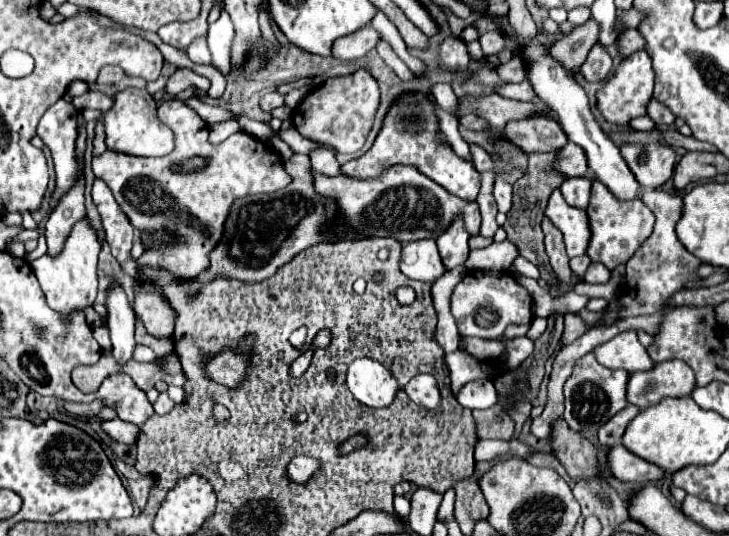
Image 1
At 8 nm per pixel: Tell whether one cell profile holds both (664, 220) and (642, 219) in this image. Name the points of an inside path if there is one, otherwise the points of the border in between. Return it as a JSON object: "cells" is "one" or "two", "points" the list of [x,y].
{"cells":"two","points":[[626,264],[637,252],[637,249],[640,249],[641,245],[651,236],[655,226],[653,212],[645,204],[639,202]]}

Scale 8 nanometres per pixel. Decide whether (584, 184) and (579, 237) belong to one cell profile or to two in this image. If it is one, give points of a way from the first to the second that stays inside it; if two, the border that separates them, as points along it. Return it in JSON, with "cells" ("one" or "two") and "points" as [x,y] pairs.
{"cells":"two","points":[[559,188],[568,204],[586,210]]}

